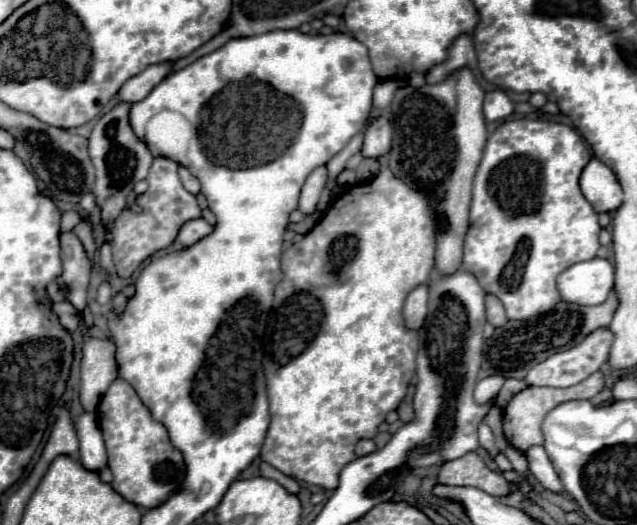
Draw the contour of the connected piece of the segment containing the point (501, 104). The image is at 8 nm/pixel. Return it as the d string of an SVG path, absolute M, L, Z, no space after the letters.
M500 90L486 92L484 98L484 116L486 120L500 120L514 112L514 102Z

